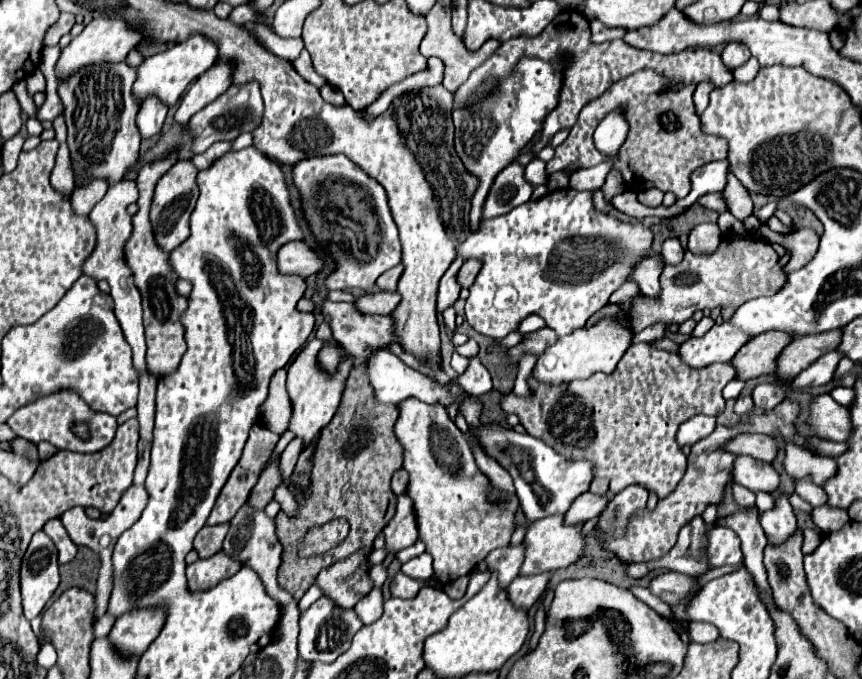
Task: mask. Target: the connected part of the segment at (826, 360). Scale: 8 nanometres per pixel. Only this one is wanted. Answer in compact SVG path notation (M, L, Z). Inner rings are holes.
M832 350L824 356L820 356L816 362L812 362L804 372L800 372L794 382L790 384L792 388L808 388L808 386L824 386L834 378L834 370L840 362L840 352Z

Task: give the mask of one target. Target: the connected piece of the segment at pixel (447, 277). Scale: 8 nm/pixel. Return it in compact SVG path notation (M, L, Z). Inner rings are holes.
M456 256L454 264L442 276L440 288L438 288L438 312L444 312L448 306L452 306L458 300L460 284L456 280L456 274L458 274L458 270L460 270L462 264L464 264L464 260L460 260L460 256Z

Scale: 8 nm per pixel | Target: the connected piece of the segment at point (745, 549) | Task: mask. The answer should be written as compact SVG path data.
M744 508L742 512L728 516L726 520L720 520L716 524L728 526L738 534L738 538L742 540L742 554L744 554L744 564L746 564L748 572L754 576L754 580L760 588L770 592L770 586L766 580L766 570L762 564L762 552L766 546L766 538L764 538L764 530L758 522L758 510Z

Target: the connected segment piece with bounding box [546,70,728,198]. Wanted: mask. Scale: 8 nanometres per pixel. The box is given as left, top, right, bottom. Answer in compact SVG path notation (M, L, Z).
M644 70L644 72L636 72L620 82L616 82L604 96L592 100L590 104L586 104L578 116L578 122L574 124L574 128L570 130L570 136L556 148L556 156L546 164L546 172L554 174L564 170L570 164L578 164L580 168L590 168L596 166L600 162L604 162L604 156L596 150L592 134L594 128L598 126L598 122L610 112L610 110L618 110L622 108L626 114L626 120L630 124L630 134L626 138L626 142L622 144L616 160L614 168L622 172L624 176L624 184L628 190L640 192L646 188L658 188L662 192L672 192L676 194L676 198L684 198L690 192L690 176L696 168L712 162L712 160L724 160L728 156L728 142L724 138L718 136L708 136L702 132L700 128L700 118L696 118L696 108L694 108L694 100L692 94L696 90L696 84L676 84L676 88L664 88L664 78L658 72L652 70Z

